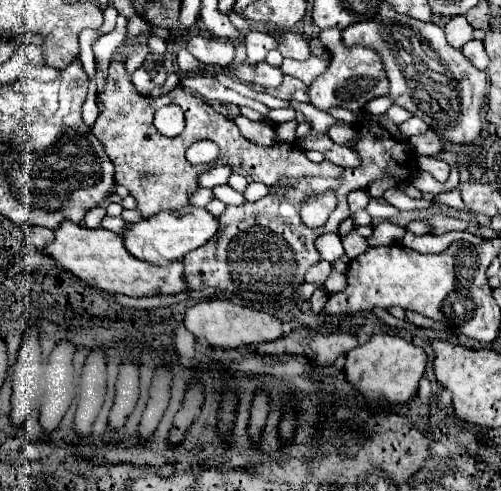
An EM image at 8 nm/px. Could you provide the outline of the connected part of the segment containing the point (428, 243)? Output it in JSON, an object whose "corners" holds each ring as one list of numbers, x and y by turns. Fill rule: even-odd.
{"corners":[[451,231,442,235,429,234,422,236,406,232,402,239,402,244,423,254,437,254,445,250,453,241,470,242,471,244,478,245,484,240,480,236,461,231]]}

